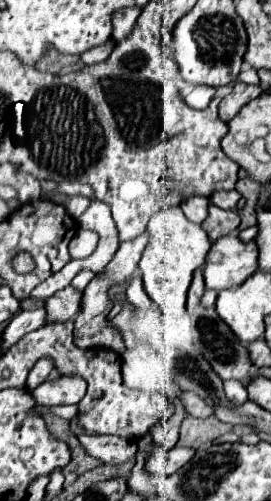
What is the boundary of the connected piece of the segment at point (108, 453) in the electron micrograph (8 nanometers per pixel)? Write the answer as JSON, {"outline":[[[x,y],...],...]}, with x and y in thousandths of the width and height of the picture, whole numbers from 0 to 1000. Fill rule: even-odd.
{"outline":[[[284,870],[317,906],[391,922],[391,926],[450,926],[502,910],[502,882],[480,882],[443,870]]]}

